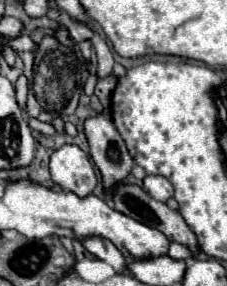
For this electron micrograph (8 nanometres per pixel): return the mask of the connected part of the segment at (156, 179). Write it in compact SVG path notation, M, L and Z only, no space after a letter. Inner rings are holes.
M145 176L143 180L143 190L153 196L159 202L167 202L173 196L173 186L167 178L163 176Z

